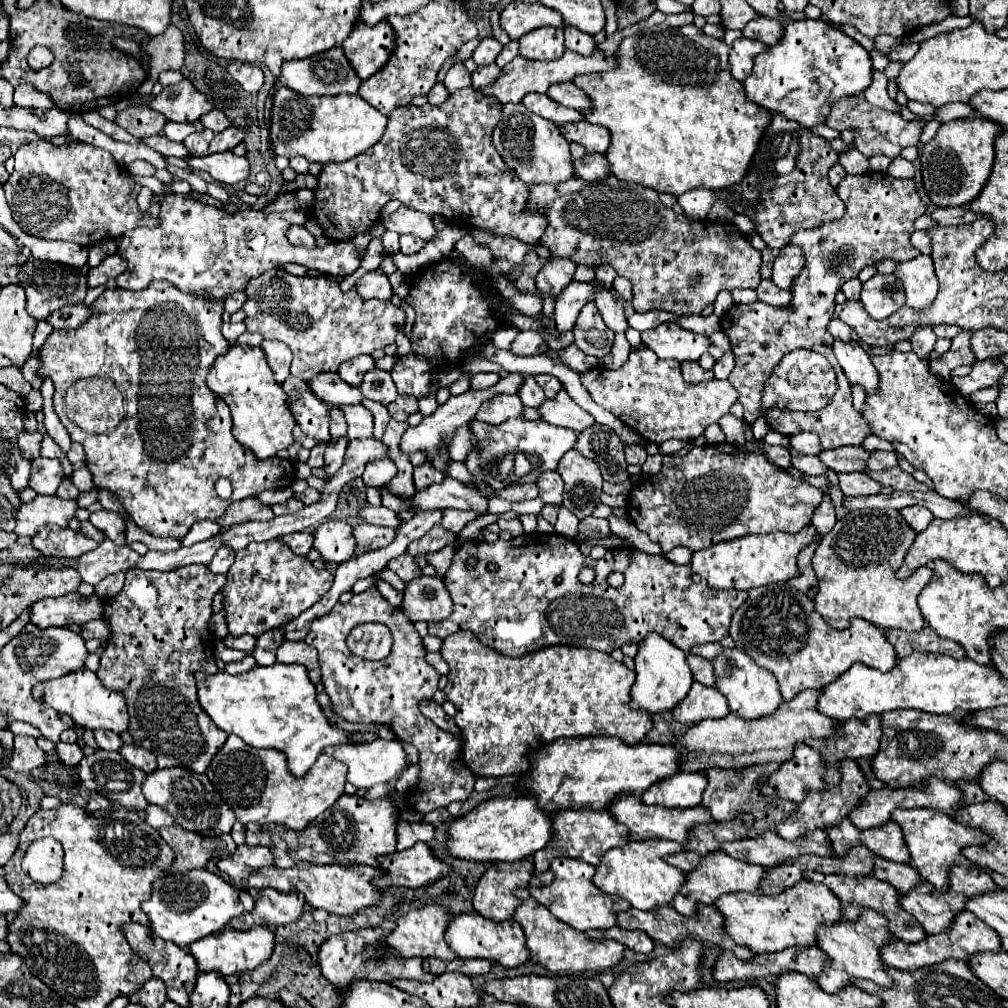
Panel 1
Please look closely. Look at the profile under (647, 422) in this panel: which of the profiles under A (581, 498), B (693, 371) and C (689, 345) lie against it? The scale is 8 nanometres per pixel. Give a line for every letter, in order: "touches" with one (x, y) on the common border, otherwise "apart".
A: apart
B: touches (688, 381)
C: touches (660, 357)

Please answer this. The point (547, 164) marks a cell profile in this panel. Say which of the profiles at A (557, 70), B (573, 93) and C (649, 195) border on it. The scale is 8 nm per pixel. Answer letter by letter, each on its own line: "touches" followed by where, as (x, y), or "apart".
A: touches (511, 102)
B: apart
C: touches (553, 183)

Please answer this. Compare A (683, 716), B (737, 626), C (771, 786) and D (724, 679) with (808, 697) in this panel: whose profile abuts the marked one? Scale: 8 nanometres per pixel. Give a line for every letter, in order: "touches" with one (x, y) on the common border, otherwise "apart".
A: touches (708, 717)
B: touches (802, 691)
C: touches (792, 752)
D: touches (755, 718)

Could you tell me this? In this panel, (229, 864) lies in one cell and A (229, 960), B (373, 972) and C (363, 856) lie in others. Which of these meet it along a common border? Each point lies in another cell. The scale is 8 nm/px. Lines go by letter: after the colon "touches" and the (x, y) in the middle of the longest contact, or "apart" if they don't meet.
A: apart
B: apart
C: touches (263, 845)

